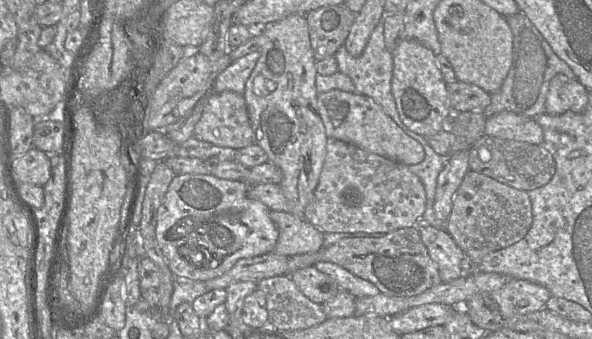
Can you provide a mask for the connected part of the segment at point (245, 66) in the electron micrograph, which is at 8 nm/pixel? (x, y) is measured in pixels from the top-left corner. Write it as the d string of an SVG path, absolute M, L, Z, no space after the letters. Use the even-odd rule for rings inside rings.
M255 51L233 61L216 77L211 92L233 91L244 96L246 82L260 55L260 51Z

